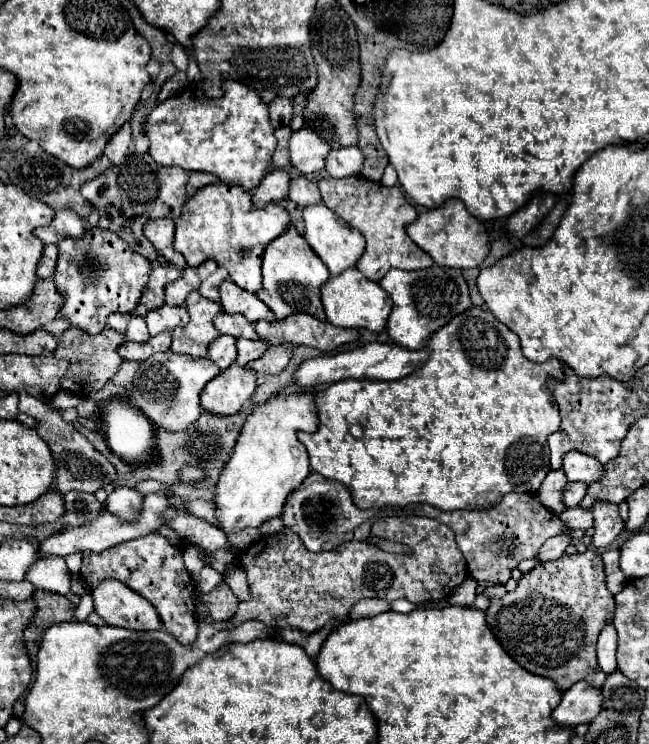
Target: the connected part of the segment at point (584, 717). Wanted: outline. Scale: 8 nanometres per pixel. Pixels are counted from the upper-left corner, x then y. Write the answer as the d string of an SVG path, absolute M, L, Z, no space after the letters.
M578 681L572 689L562 693L562 701L552 711L552 719L564 727L576 727L580 723L590 723L596 713L600 713L600 691Z

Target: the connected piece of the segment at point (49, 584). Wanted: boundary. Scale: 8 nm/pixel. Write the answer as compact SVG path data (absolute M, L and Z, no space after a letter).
M40 557L34 561L32 569L28 569L26 581L30 581L36 589L46 589L60 595L70 591L70 571L64 557Z

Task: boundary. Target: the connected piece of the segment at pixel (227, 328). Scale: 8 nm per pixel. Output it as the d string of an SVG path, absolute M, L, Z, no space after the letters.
M220 311L214 319L214 327L220 331L220 333L226 333L226 335L232 335L232 337L246 337L246 339L258 339L256 331L254 331L254 325L244 317L244 315L230 315L230 313L224 313Z

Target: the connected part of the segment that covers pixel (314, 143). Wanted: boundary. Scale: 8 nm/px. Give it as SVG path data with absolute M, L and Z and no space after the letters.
M300 129L294 131L288 143L290 163L304 175L320 173L324 169L324 159L330 151L330 145L322 141L314 131Z

